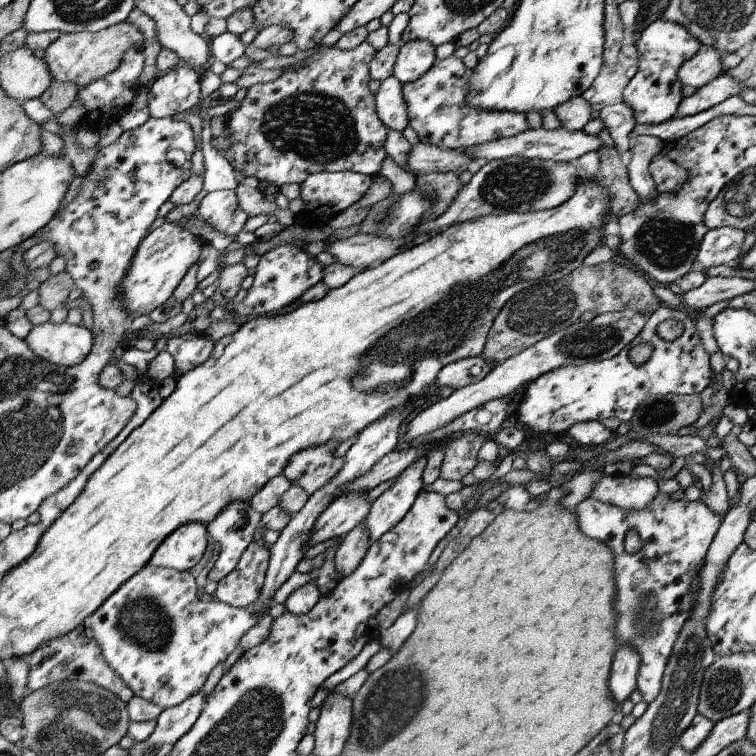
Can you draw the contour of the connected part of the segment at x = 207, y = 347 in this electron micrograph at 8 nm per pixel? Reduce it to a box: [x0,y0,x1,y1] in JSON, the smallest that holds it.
[166,332,213,374]

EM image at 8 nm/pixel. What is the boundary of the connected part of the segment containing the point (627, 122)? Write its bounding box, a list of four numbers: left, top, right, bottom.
[596,101,636,154]

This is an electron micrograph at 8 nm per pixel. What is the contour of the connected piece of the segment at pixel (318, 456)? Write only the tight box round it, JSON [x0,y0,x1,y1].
[284,446,344,495]

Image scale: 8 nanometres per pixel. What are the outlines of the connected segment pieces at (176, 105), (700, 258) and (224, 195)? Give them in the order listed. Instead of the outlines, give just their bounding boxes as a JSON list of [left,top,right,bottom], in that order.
[[148,63,200,118],[696,227,745,271],[196,189,249,236]]

